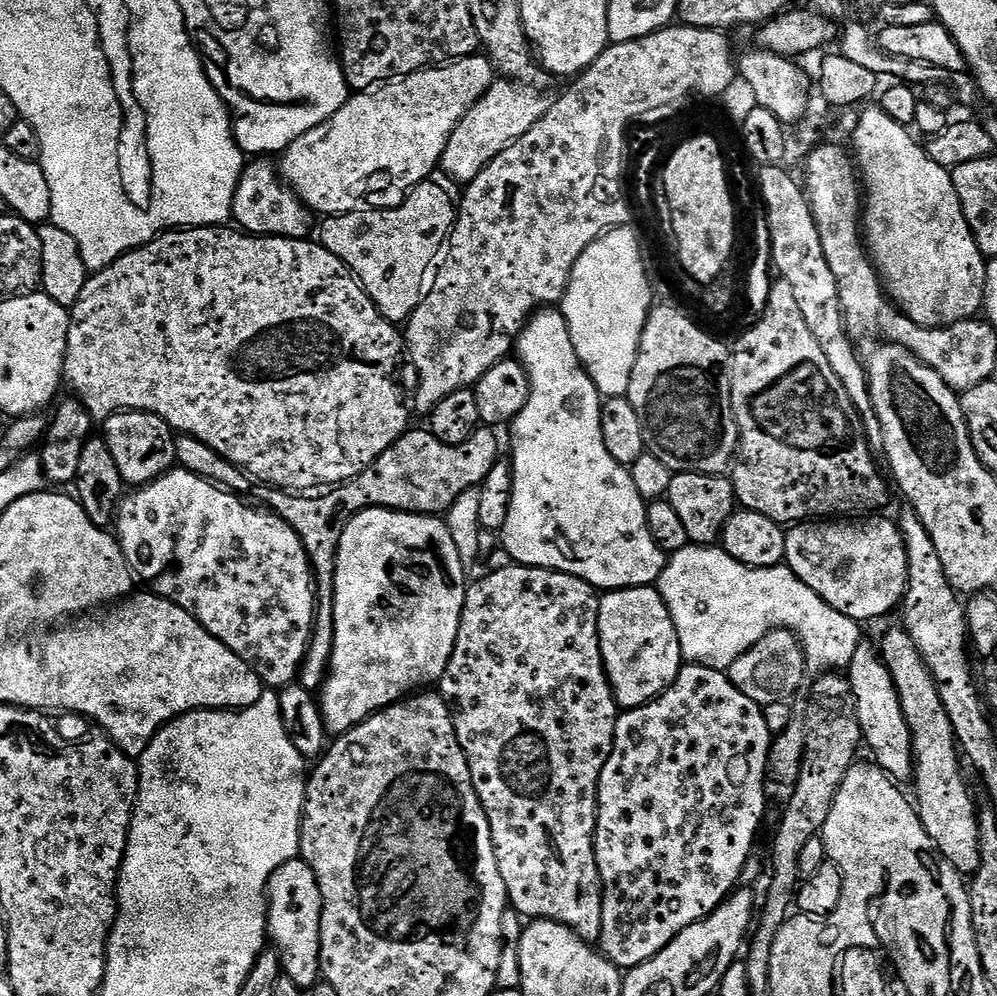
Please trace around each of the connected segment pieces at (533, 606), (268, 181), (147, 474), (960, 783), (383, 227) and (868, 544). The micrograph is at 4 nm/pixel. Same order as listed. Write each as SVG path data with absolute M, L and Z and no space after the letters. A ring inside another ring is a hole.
M515 562L509 563L507 566L509 568L500 568L497 572L492 572L489 576L484 576L481 580L474 581L473 584L471 581L467 585L464 593L464 609L462 610L462 618L458 626L458 638L454 642L454 650L450 654L450 662L438 682L438 694L448 704L449 710L452 711L454 730L458 734L458 742L466 754L466 762L470 766L470 778L474 782L474 790L482 802L482 810L486 810L486 818L490 822L490 834L494 842L494 854L498 858L498 874L502 874L502 882L506 882L509 905L515 911L519 912L521 917L527 918L529 921L553 920L559 924L566 925L576 936L581 936L582 939L589 942L596 942L599 941L600 935L602 934L602 906L604 905L604 883L600 880L598 862L596 861L596 803L598 802L598 786L602 778L602 770L606 766L606 762L610 758L612 747L614 746L616 718L618 715L618 705L612 693L608 675L604 669L604 659L602 658L602 650L600 649L600 631L598 630L600 596L598 595L597 589L593 588L585 580L582 578L574 578L565 572L555 572L549 568L525 568L523 564L517 564Z
M256 158L245 167L232 203L232 220L243 231L253 236L289 236L302 240L312 228L313 213L297 198L283 181L277 165L267 164L264 158ZM240 223L240 224L239 224Z
M115 412L103 421L102 435L114 454L118 474L122 474L125 485L148 484L172 471L176 464L176 436L167 422L149 412Z
M903 627L892 628L878 644L880 655L892 671L894 686L902 702L902 714L910 726L914 755L914 804L920 813L920 821L930 834L934 846L965 878L976 875L980 865L980 821L978 804L968 793L964 772L960 769L962 756L946 708L939 697L939 686L915 640Z
M425 182L416 185L405 195L408 197L397 208L366 209L365 207L363 210L327 217L320 228L320 236L318 235L319 243L323 244L326 250L330 250L330 254L338 257L352 271L352 275L356 277L364 293L375 302L376 309L380 311L381 316L397 326L407 322L419 306L426 291L426 281L442 249L447 245L449 236L452 235L452 228L456 225L458 208L454 200L452 204L451 194L442 185L432 183Z
M882 517L821 518L791 525L784 533L784 564L789 573L853 622L876 620L899 609L907 594L907 548L897 521Z

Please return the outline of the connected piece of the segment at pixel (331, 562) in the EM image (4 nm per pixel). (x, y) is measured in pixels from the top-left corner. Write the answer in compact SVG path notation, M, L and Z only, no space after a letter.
M480 427L466 442L447 444L432 435L431 431L409 430L366 470L358 473L347 484L333 487L323 494L293 494L278 488L257 487L257 505L271 510L283 518L298 534L312 563L312 578L316 590L316 617L312 623L312 637L306 658L300 667L298 683L306 691L319 693L328 676L330 658L334 650L334 578L336 555L344 527L368 508L390 508L398 512L416 512L420 516L440 516L466 490L479 488L490 474L494 462L501 459L500 440L495 431Z

